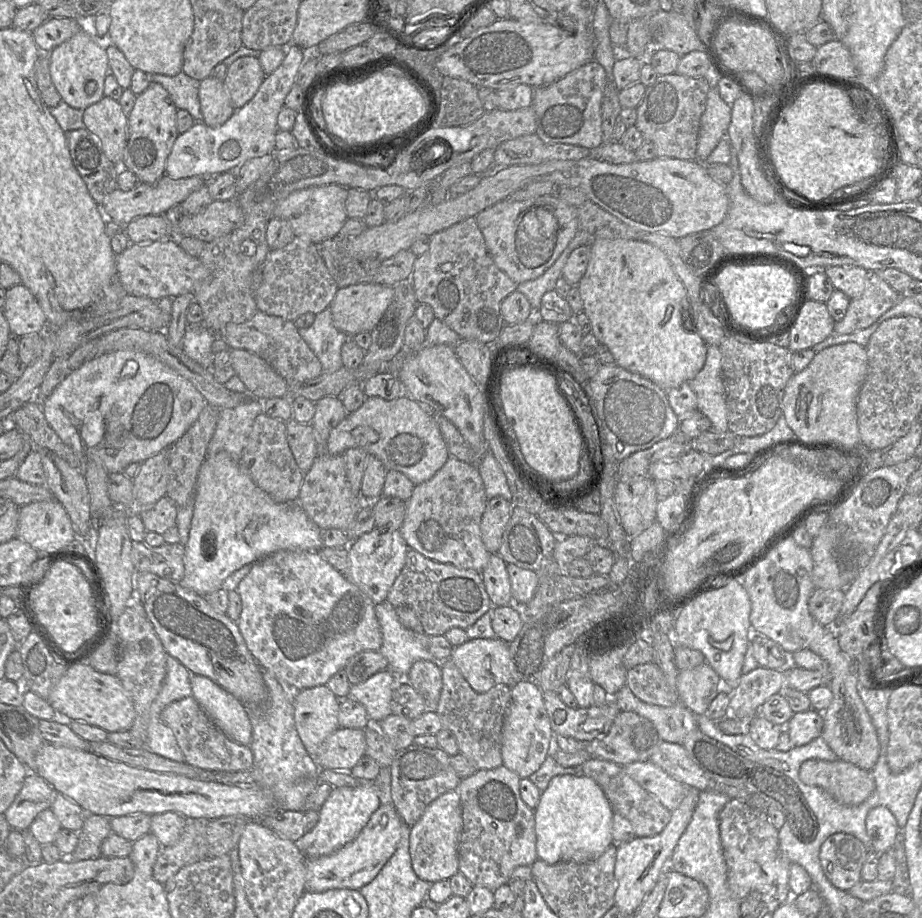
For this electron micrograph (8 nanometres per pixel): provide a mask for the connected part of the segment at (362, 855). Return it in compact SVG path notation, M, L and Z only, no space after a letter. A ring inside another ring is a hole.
M383 804L371 815L357 837L335 852L307 858L305 892L321 893L332 889L360 890L371 882L396 851L403 821L394 805Z

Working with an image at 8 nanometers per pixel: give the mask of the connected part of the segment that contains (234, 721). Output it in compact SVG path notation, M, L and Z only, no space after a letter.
M191 674L192 696L230 739L249 745L252 727L243 704L210 678Z

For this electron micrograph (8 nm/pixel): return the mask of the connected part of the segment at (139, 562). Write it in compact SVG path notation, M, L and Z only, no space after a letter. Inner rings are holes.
M144 542L132 543L131 557L136 573L153 573L179 583L184 577L185 546L181 543L148 547Z

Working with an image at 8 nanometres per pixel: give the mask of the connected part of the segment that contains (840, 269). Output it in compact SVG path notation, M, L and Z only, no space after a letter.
M829 266L821 270L824 270L834 288L844 292L850 299L863 293L870 273L858 266Z

